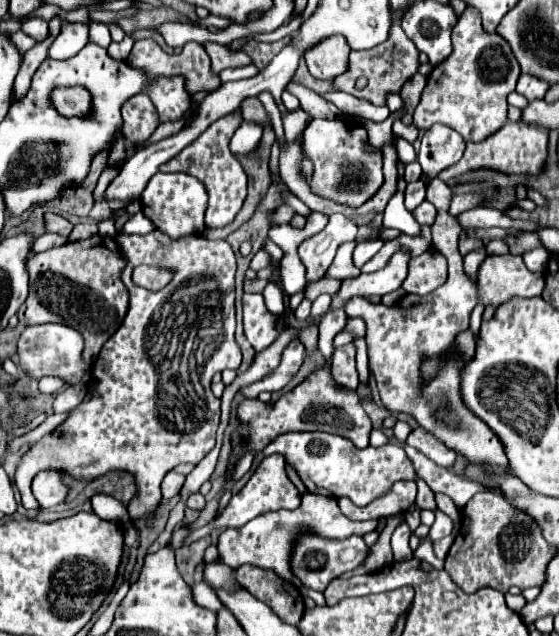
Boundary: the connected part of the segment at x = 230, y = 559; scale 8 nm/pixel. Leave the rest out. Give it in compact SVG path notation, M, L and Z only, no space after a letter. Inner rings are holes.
M303 494L301 506L295 510L277 510L277 512L265 512L247 522L241 528L227 528L219 534L217 548L221 562L231 566L233 570L241 564L253 564L259 568L271 568L281 578L287 578L295 587L302 586L301 581L291 572L291 558L295 542L303 534L313 534L329 540L345 540L353 534L363 536L365 532L371 532L378 527L377 520L365 520L365 522L353 522L347 516L341 514L337 500L331 496L319 496L319 494Z

